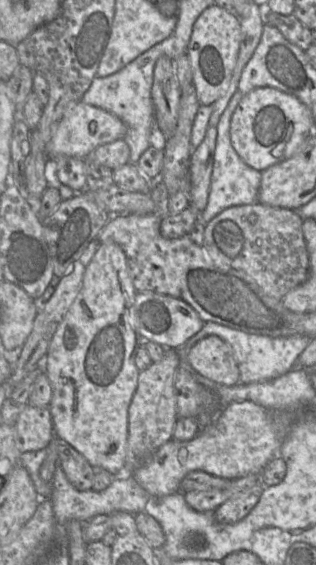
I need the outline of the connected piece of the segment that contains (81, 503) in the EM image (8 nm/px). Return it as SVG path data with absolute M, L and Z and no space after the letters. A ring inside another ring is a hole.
M47 449L31 451L20 454L19 464L29 473L35 490L41 499L49 499L52 503L53 512L59 526L66 525L71 520L78 520L86 523L97 515L111 515L115 512L127 512L138 514L145 511L146 503L152 497L144 490L138 482L129 475L116 476L111 485L103 491L95 492L91 489L80 491L76 489L67 479L58 457L54 478L51 483L46 483L40 478L40 468L47 458Z

